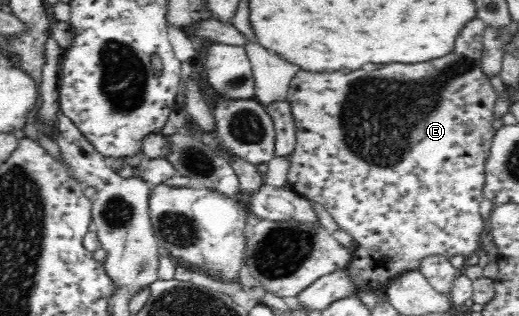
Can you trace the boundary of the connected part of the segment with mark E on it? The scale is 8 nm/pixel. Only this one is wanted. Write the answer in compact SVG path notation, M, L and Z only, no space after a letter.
M477 17L473 21L475 23L469 25L469 29L461 33L461 37L457 37L457 47L453 49L453 53L441 59L425 61L423 65L385 65L383 69L373 69L373 71L355 69L312 73L302 70L299 74L295 74L289 83L287 98L292 103L293 116L296 118L295 126L298 131L294 155L287 174L288 187L319 203L333 221L351 235L355 242L355 252L351 259L351 276L357 280L361 290L387 286L389 281L401 272L418 271L420 259L429 254L451 257L477 252L481 234L488 229L487 222L480 214L480 204L483 199L484 163L491 149L493 135L495 135L493 129L490 129L490 122L493 121L496 95L488 73L481 67L484 53L482 35L485 23Z

